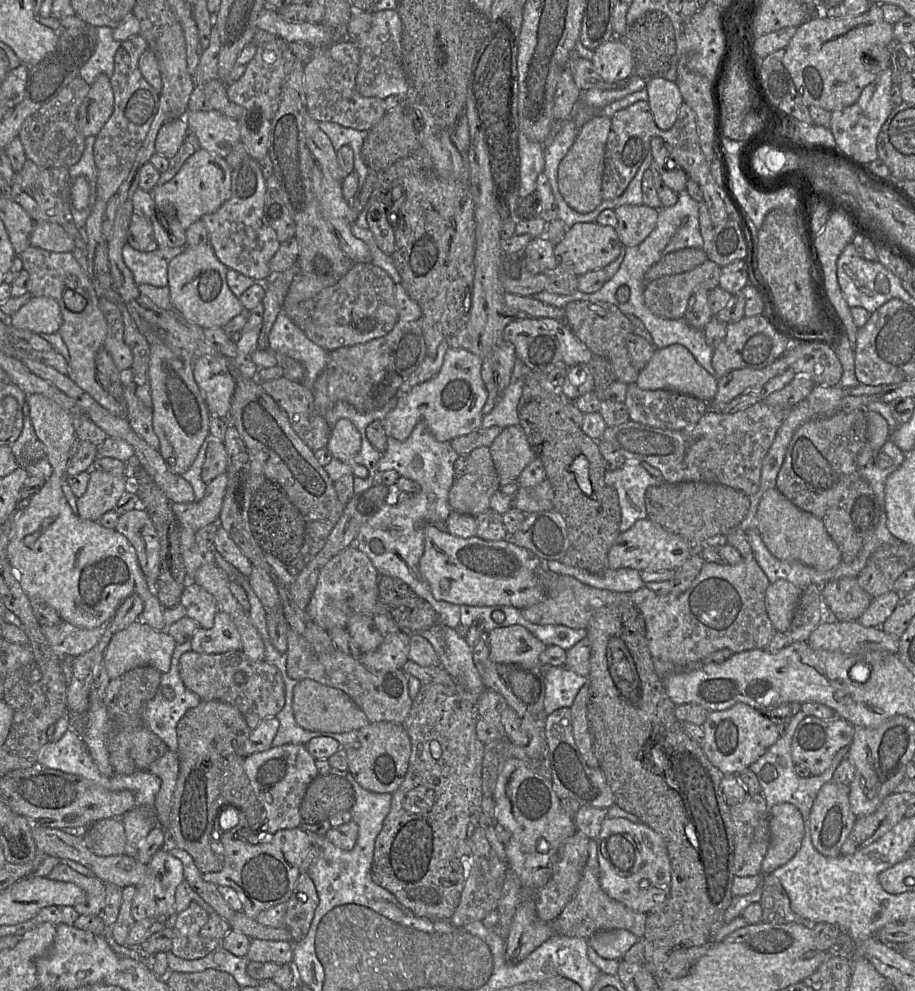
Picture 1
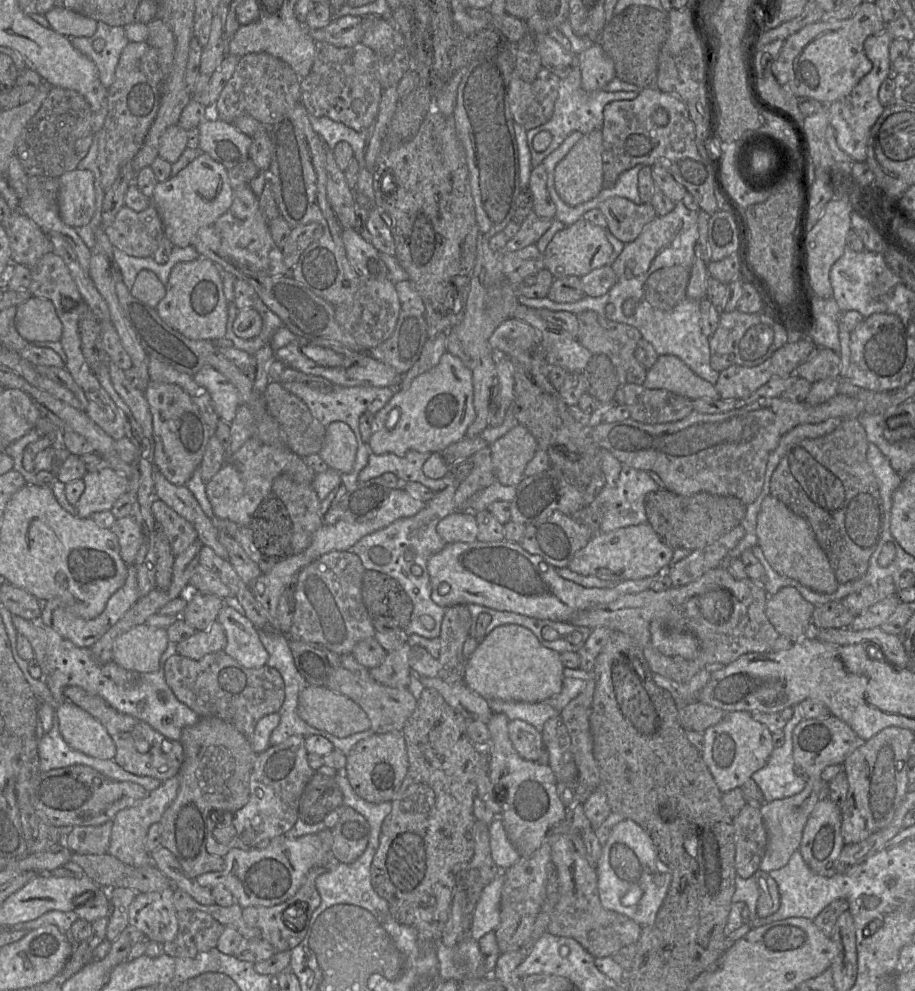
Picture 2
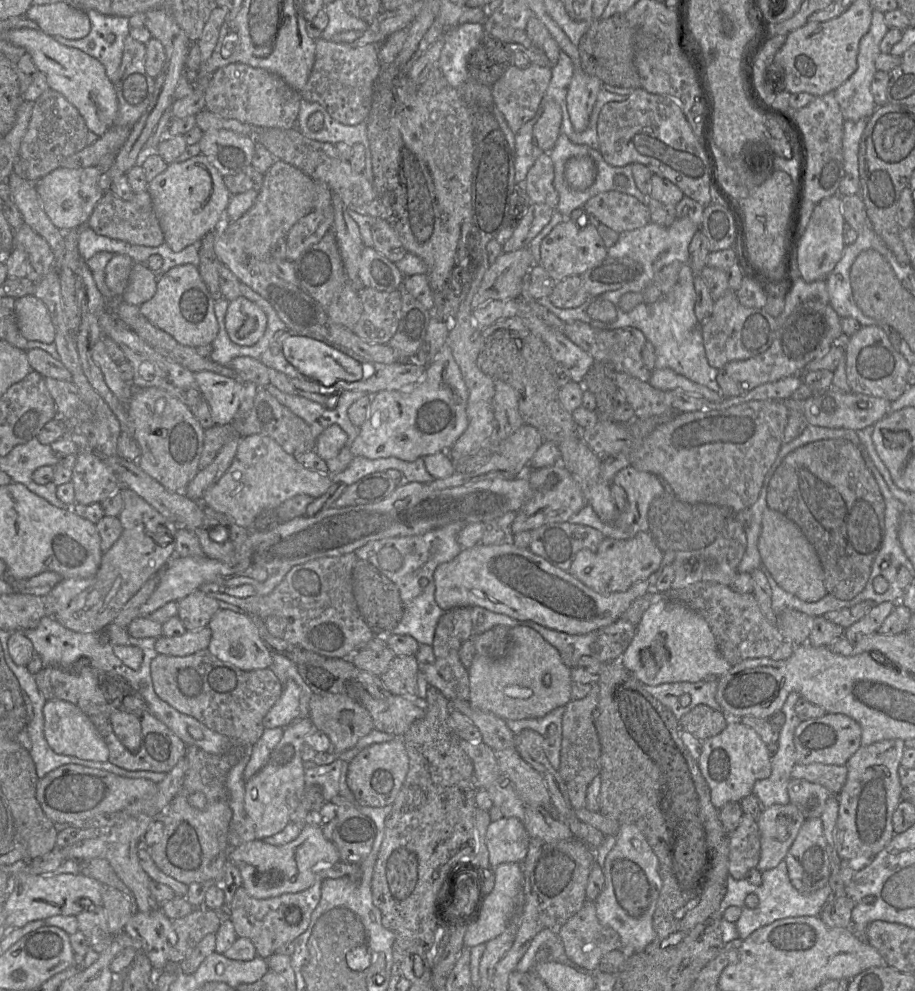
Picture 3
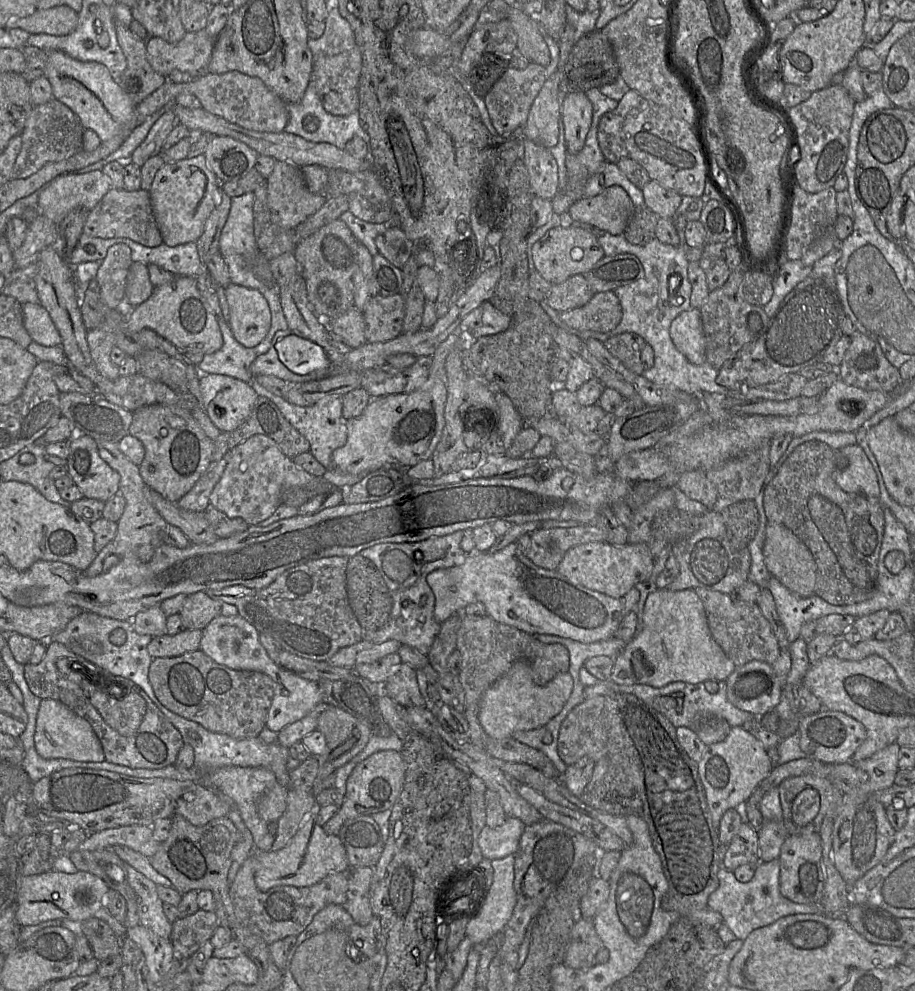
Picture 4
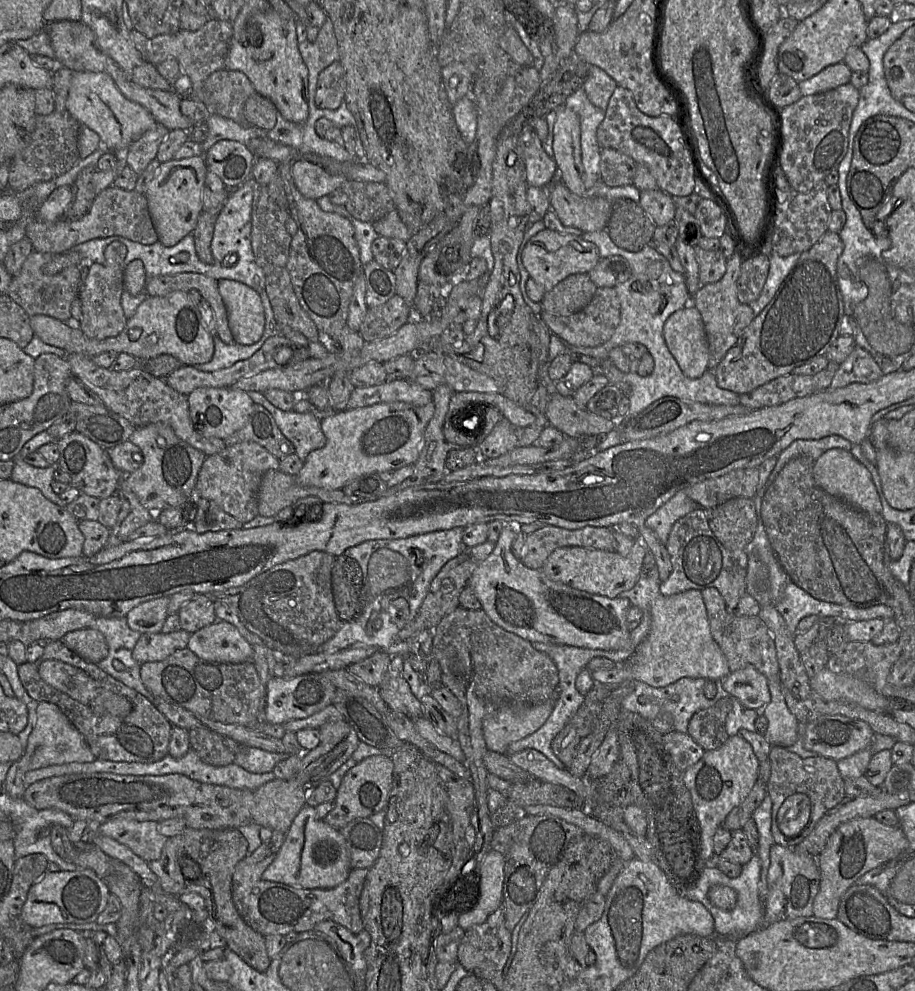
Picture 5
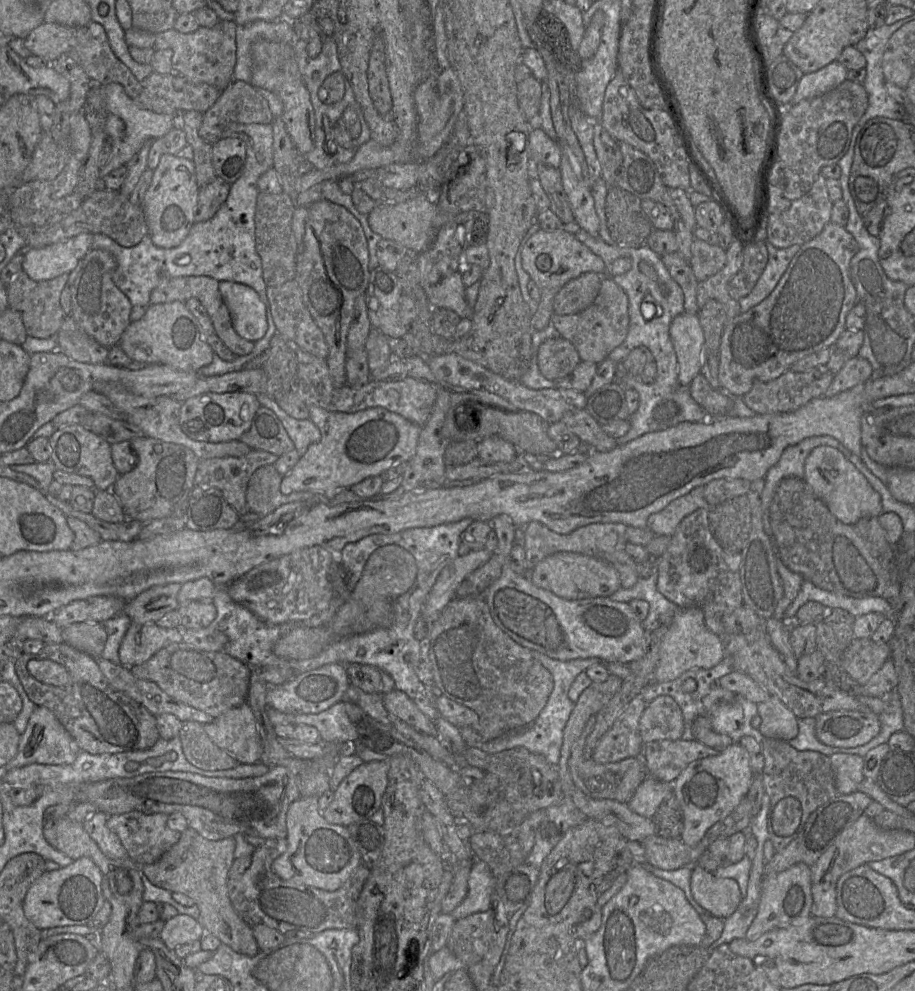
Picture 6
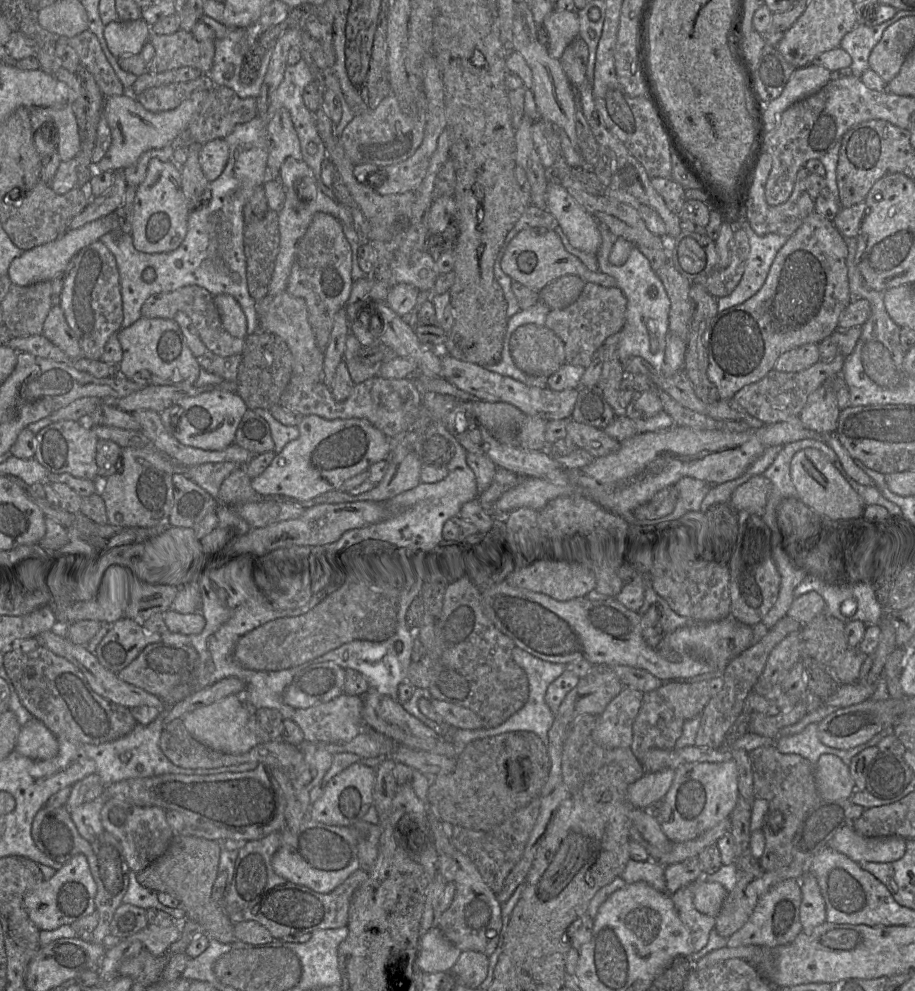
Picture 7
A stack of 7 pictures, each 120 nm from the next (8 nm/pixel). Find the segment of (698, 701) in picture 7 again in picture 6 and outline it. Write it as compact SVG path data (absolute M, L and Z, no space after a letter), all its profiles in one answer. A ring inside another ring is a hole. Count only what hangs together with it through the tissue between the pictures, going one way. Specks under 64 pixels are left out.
M658 696L646 706L639 729L644 744L683 738L684 720L679 705L670 696Z

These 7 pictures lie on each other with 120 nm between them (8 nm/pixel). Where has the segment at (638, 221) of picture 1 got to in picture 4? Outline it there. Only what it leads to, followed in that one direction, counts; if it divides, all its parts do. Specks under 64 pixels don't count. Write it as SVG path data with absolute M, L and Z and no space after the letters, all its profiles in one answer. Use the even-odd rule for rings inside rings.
M610 186L592 197L576 200L568 212L574 221L585 222L613 235L621 235L635 210L621 186Z

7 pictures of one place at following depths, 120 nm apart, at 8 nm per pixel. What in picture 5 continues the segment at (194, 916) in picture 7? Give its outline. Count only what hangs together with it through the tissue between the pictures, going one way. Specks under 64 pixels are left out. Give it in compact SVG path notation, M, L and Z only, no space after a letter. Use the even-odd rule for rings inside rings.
M185 827L167 839L157 860L148 862L158 877L158 887L171 895L196 892L205 900L207 923L225 940L229 948L249 966L265 972L271 964L265 946L265 937L252 929L240 916L232 901L231 880L236 864L248 854L248 843L237 828L194 829Z

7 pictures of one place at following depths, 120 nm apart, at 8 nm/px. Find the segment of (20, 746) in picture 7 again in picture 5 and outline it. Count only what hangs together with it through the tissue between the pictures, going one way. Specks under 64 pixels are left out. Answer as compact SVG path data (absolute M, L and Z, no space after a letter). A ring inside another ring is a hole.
M39 702L36 708L36 721L31 731L22 756L12 762L5 780L7 793L14 798L23 798L26 784L24 774L32 769L49 765L60 765L71 762L92 762L96 759L83 735L69 721L61 709L49 702Z

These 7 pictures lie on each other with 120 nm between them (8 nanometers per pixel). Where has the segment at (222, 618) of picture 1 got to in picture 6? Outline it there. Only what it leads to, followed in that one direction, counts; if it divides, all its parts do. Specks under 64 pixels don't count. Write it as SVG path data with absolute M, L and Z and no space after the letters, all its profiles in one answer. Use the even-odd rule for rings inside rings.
M131 622L119 647L119 663L130 668L150 659L170 643L182 642L181 627L160 628Z

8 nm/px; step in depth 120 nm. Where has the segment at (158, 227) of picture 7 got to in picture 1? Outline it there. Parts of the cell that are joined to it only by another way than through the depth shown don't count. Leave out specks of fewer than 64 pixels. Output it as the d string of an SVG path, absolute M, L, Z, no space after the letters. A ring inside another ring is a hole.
M200 148L184 162L170 181L155 186L150 193L156 209L162 214L173 215L186 231L193 222L205 214L216 212L230 198L231 172L225 158Z

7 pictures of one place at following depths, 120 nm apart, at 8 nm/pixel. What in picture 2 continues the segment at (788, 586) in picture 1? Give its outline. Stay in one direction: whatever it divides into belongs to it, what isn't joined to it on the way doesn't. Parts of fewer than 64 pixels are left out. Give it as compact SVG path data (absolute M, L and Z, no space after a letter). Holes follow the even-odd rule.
M783 587L777 593L770 595L766 602L765 613L779 636L788 638L792 643L799 641L811 633L811 620L814 606L803 598L793 587Z

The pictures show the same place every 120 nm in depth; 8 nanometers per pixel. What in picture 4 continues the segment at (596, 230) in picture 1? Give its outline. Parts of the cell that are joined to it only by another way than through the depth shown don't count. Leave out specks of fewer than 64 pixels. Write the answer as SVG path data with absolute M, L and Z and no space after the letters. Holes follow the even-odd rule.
M558 225L549 229L534 243L531 252L536 270L552 285L576 274L585 275L605 256L602 246L593 233L571 225Z

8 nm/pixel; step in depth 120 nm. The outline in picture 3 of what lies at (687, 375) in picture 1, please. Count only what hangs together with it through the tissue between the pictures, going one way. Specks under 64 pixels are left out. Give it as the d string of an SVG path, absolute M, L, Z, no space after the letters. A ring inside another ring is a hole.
M670 368L653 369L648 383L655 389L668 391L681 389L694 396L700 396L710 402L720 403L723 399L720 392L715 392L706 386L697 384L686 377L677 374Z

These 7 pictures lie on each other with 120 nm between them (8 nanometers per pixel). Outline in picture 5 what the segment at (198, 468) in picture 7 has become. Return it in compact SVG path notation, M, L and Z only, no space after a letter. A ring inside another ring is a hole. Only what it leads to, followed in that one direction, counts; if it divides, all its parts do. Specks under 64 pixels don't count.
M255 442L230 445L217 454L206 456L195 488L201 497L215 502L227 514L246 523L259 515L257 492L263 475L270 469L278 470L279 462L279 459Z

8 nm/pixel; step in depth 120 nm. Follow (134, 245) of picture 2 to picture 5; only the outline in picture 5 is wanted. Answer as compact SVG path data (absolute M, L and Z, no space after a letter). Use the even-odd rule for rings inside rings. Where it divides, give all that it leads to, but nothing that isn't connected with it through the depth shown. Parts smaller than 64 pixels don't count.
M108 187L95 196L89 211L79 220L62 218L53 223L31 220L26 226L26 238L30 240L34 251L41 253L61 254L88 240L110 236L122 236L143 245L158 241L145 194Z

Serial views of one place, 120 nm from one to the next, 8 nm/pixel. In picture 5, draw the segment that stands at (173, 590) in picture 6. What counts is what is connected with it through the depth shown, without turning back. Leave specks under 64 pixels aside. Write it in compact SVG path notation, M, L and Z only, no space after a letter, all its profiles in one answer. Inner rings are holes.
M160 597L142 602L125 616L128 626L141 634L161 632L168 616L169 597Z

